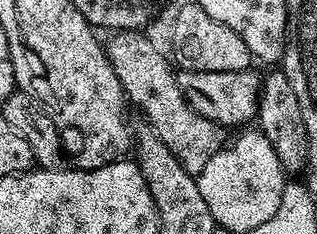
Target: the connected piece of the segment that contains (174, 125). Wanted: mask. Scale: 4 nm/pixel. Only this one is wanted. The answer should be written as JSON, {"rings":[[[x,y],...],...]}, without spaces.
{"rings":[[[122,30],[108,40],[108,55],[116,70],[116,78],[120,78],[122,91],[131,105],[142,108],[147,116],[149,127],[176,154],[180,166],[192,174],[197,174],[208,166],[208,158],[216,154],[224,146],[222,140],[223,125],[204,118],[186,101],[178,85],[176,68],[173,63],[138,30]]]}

